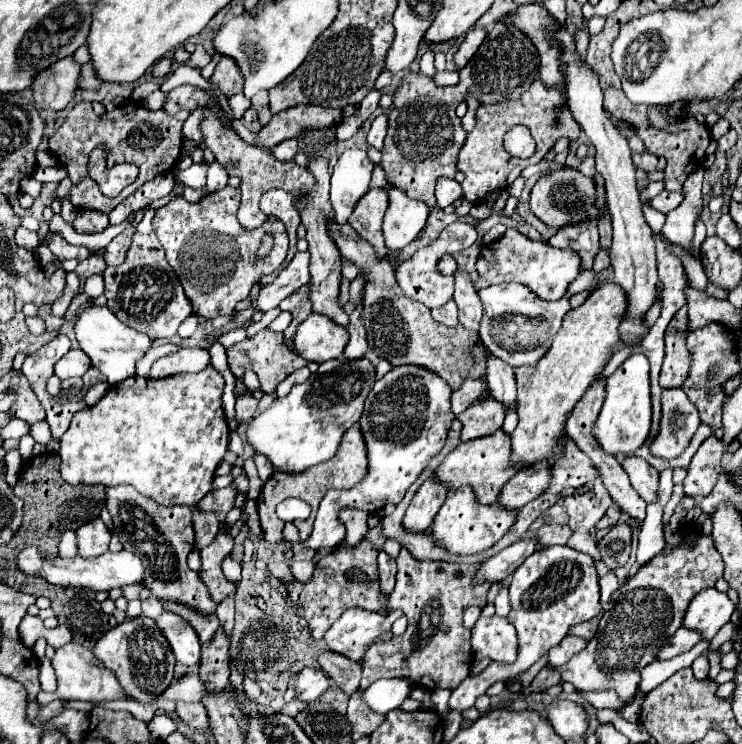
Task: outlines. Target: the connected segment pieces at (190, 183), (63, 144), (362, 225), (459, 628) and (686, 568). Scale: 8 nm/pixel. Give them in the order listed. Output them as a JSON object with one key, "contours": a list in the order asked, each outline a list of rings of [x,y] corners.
{"contours":[[[[205,150],[205,164],[191,164],[189,168],[185,170],[177,170],[175,174],[175,180],[183,186],[183,188],[205,188],[205,174],[207,174],[207,168],[211,166],[211,162],[215,160],[213,152],[211,150]]],[[[79,102],[65,118],[63,126],[49,138],[49,150],[57,158],[59,164],[65,166],[69,172],[69,178],[73,182],[71,190],[71,204],[75,208],[87,208],[87,210],[97,210],[103,214],[109,214],[117,204],[121,204],[127,194],[119,194],[117,198],[107,198],[101,194],[97,182],[93,182],[87,174],[87,162],[89,154],[97,148],[103,146],[107,152],[107,166],[115,166],[121,162],[131,162],[131,164],[141,164],[141,172],[145,174],[145,182],[153,180],[159,174],[169,172],[177,160],[181,158],[183,150],[183,134],[181,126],[185,118],[189,116],[187,110],[177,112],[175,116],[165,114],[163,110],[157,112],[147,112],[135,102],[117,106],[111,112],[105,112],[103,116],[95,116],[91,110],[89,102]]],[[[381,188],[369,190],[353,208],[349,216],[351,228],[373,248],[379,252],[379,256],[385,256],[387,248],[383,244],[383,234],[381,234],[381,222],[387,210],[387,192]]],[[[409,552],[397,556],[397,584],[387,602],[387,612],[403,610],[409,624],[403,636],[393,636],[389,642],[369,646],[363,664],[360,691],[369,688],[379,678],[407,678],[419,688],[455,690],[469,676],[473,662],[469,654],[469,630],[463,626],[463,610],[467,606],[485,606],[489,584],[473,586],[475,566],[457,566],[445,562],[417,562]]],[[[691,526],[681,528],[681,534],[695,540],[695,546],[679,546],[671,548],[671,554],[655,556],[649,564],[639,568],[639,572],[631,576],[623,588],[611,594],[595,638],[585,650],[557,668],[563,682],[587,692],[613,688],[621,700],[629,700],[637,694],[637,672],[641,672],[645,664],[653,662],[657,648],[661,648],[661,644],[665,644],[665,640],[677,632],[695,594],[703,588],[713,588],[723,576],[723,560],[715,550],[711,536],[705,536]]]]}

